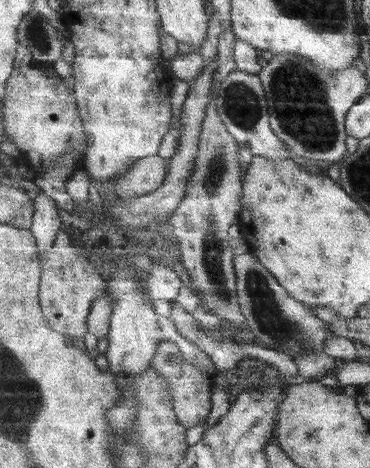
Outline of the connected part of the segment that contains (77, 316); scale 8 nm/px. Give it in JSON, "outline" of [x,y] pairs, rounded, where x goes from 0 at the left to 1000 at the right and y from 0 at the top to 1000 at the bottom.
{"outline":[[[178,489],[154,500],[149,519],[127,534],[108,536],[114,603],[108,639],[114,662],[149,707],[178,716],[195,735],[222,735],[224,720],[243,709],[241,677],[259,639],[289,628],[289,603],[273,583],[241,560],[238,536],[192,524],[195,506]]]}

